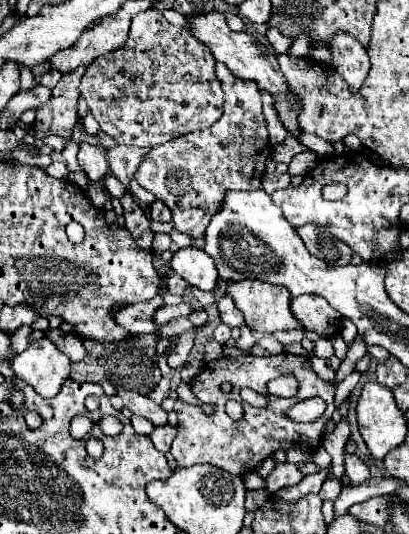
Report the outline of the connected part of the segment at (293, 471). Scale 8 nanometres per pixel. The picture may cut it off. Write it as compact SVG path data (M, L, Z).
M278 463L276 469L265 478L266 489L275 493L278 489L286 487L286 485L298 485L298 481L302 479L302 471L292 465L292 463Z

